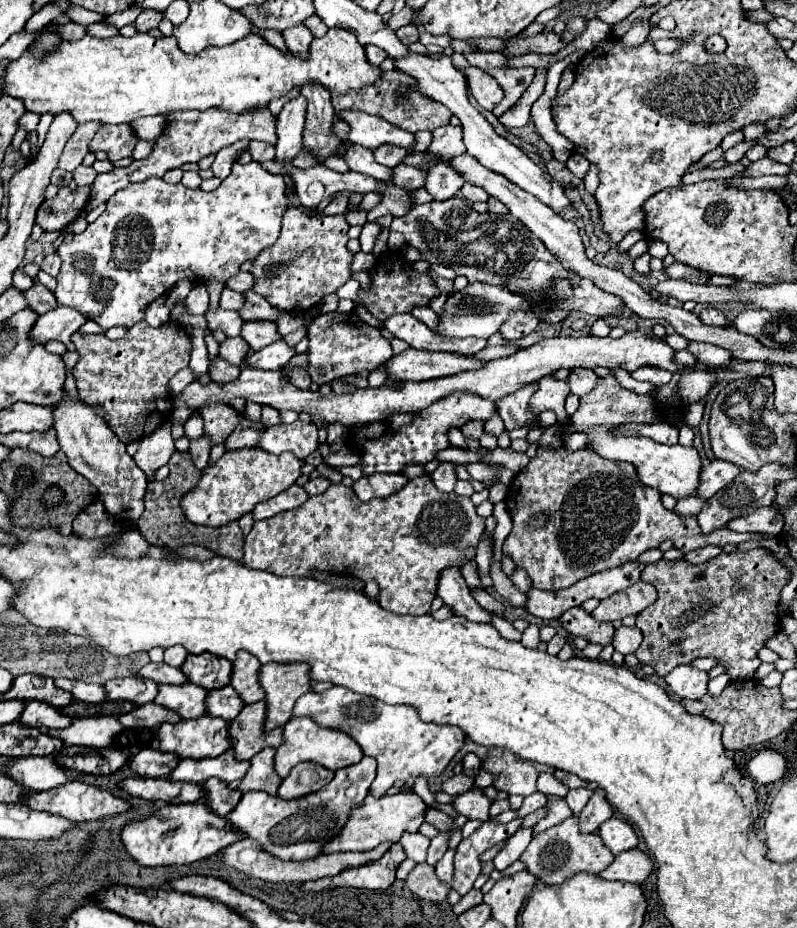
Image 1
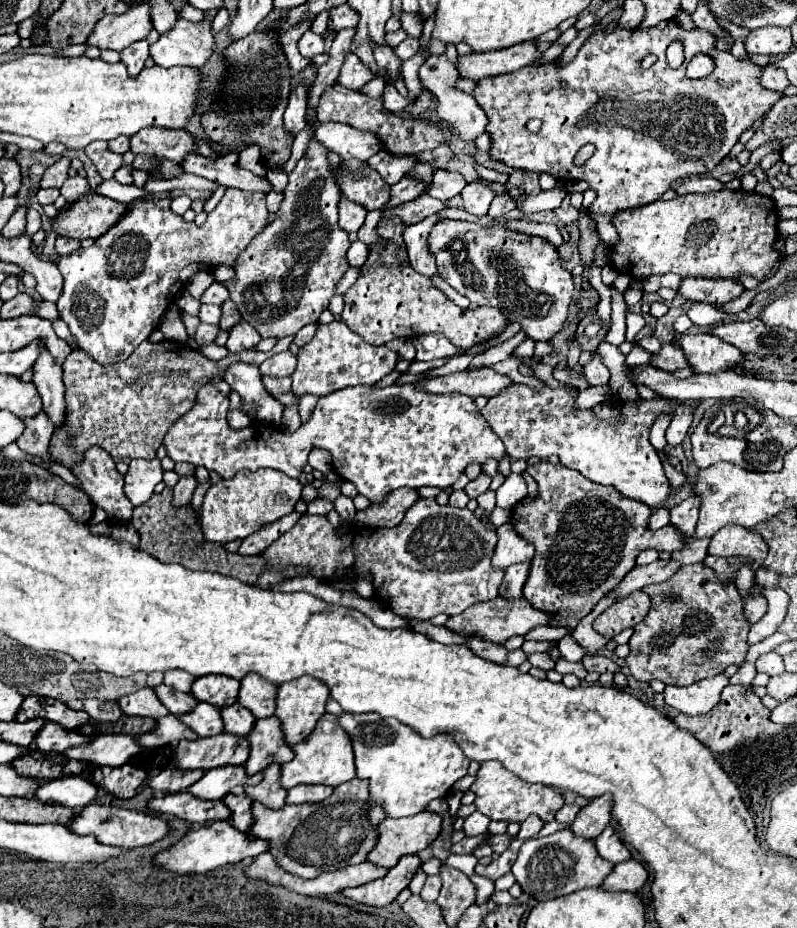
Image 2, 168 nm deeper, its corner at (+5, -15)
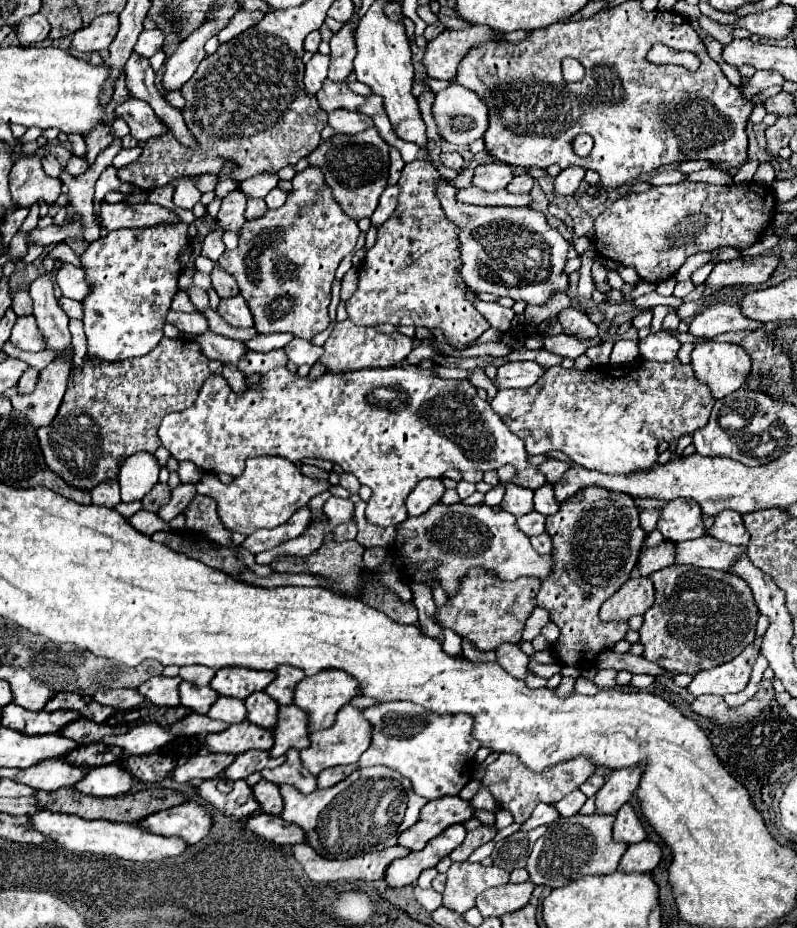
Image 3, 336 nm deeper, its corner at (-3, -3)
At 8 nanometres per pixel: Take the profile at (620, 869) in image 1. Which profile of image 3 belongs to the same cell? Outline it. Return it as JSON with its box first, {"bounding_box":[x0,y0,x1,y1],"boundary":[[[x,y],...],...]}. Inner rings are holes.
{"bounding_box":[618,842,662,872],"boundary":[[[638,842],[634,846],[628,846],[624,852],[618,870],[620,872],[652,872],[662,858],[660,848],[654,842]]]}

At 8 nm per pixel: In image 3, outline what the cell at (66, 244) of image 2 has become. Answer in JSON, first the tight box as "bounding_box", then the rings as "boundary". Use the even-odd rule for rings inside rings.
{"bounding_box":[60,136,122,242],"boundary":[[[116,136],[112,144],[96,156],[94,164],[82,176],[72,178],[68,172],[62,172],[60,176],[62,184],[68,186],[68,210],[72,210],[72,216],[82,224],[80,236],[86,242],[98,240],[100,236],[100,226],[94,212],[94,184],[98,176],[104,172],[104,168],[112,164],[112,158],[118,154],[120,148],[122,148],[122,138]]]}

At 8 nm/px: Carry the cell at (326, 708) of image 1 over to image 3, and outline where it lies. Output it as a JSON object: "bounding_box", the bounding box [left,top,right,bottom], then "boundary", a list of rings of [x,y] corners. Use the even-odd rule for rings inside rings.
{"bounding_box":[359,702,480,800],"boundary":[[[380,702],[370,708],[364,708],[362,714],[372,724],[372,742],[370,742],[370,748],[360,756],[359,768],[378,766],[378,764],[394,768],[396,772],[406,776],[412,782],[414,792],[418,796],[424,796],[426,800],[454,796],[470,780],[474,752],[480,748],[480,744],[472,738],[470,716],[466,716],[466,714],[440,716],[434,712],[426,712],[424,708],[418,708],[412,702]]]}

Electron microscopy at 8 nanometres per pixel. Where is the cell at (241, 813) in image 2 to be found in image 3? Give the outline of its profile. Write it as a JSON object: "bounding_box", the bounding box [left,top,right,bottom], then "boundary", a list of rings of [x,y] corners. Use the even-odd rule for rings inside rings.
{"bounding_box":[252,780,282,814],"boundary":[[[260,780],[252,786],[254,798],[260,804],[260,812],[264,814],[280,814],[282,812],[282,796],[276,784],[268,784],[268,780]]]}

